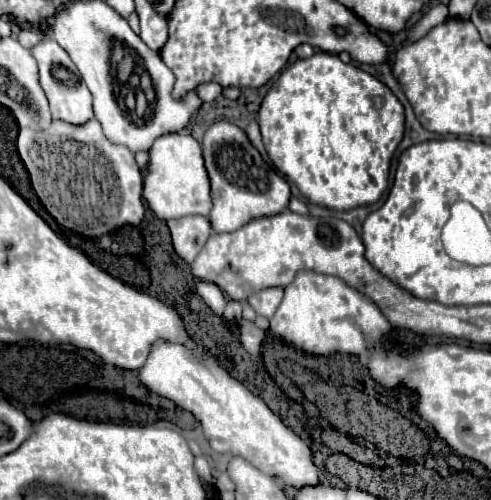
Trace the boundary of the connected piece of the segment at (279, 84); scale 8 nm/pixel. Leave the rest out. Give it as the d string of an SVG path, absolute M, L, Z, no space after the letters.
M321 51L309 59L297 59L281 71L261 103L259 127L275 169L295 183L309 203L333 211L349 211L375 203L387 189L391 157L405 131L405 109L379 79L355 65L343 63L337 55Z

